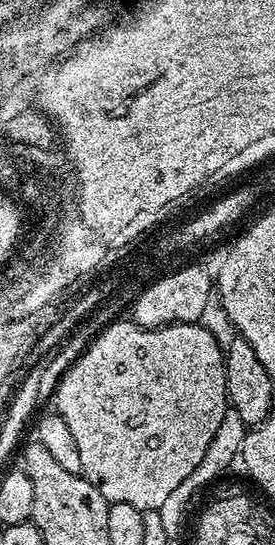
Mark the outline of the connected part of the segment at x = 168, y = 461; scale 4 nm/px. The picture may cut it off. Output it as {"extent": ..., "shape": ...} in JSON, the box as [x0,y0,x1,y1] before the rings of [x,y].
{"extent":[53,321,229,510],"shape":[[[134,321],[115,322],[112,326],[107,326],[95,339],[91,342],[91,347],[72,364],[62,371],[58,380],[58,385],[53,393],[54,413],[60,414],[65,420],[65,424],[69,426],[69,432],[73,434],[73,444],[77,446],[77,452],[81,458],[81,473],[88,482],[92,482],[101,492],[101,496],[108,504],[120,502],[121,504],[133,504],[133,508],[138,510],[157,510],[161,508],[161,504],[165,504],[165,499],[171,495],[173,488],[177,488],[177,484],[181,484],[181,480],[185,480],[197,468],[197,464],[201,464],[201,460],[205,456],[205,452],[209,448],[209,444],[213,444],[213,436],[217,436],[217,428],[221,428],[221,424],[225,421],[229,414],[229,403],[227,401],[227,389],[225,388],[225,364],[223,363],[224,347],[217,341],[213,335],[206,330],[199,322],[173,322],[170,326],[159,326],[156,330],[145,330],[141,326],[136,326]]]}

